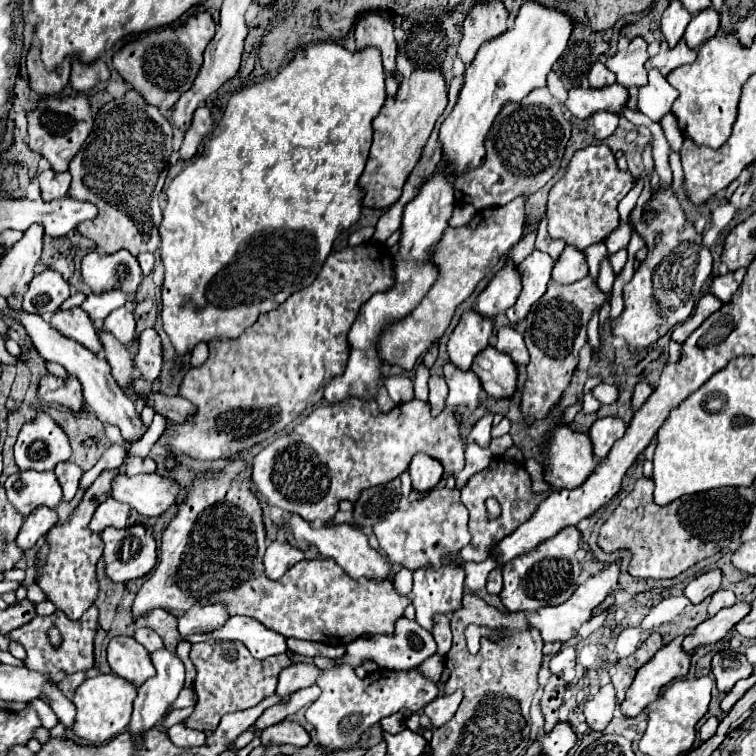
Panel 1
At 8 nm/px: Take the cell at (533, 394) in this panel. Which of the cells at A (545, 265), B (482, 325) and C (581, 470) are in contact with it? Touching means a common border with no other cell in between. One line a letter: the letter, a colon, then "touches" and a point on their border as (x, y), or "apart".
A: touches (538, 298)
B: apart
C: touches (561, 397)

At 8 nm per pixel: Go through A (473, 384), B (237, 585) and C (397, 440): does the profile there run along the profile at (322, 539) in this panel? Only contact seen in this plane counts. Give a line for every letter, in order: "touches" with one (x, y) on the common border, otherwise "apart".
A: apart
B: touches (352, 576)
C: touches (310, 521)

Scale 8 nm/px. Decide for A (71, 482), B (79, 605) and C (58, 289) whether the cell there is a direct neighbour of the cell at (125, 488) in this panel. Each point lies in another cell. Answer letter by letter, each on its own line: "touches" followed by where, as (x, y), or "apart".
A: apart
B: touches (112, 482)
C: apart

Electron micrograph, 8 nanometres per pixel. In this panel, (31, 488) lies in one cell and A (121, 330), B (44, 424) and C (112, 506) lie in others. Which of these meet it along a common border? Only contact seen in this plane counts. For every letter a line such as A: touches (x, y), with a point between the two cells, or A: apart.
A: apart
B: touches (36, 470)
C: apart

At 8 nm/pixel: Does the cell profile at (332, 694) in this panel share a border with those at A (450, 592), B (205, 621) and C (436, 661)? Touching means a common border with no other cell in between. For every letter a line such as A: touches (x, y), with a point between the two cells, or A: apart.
A: apart
B: apart
C: touches (424, 676)

